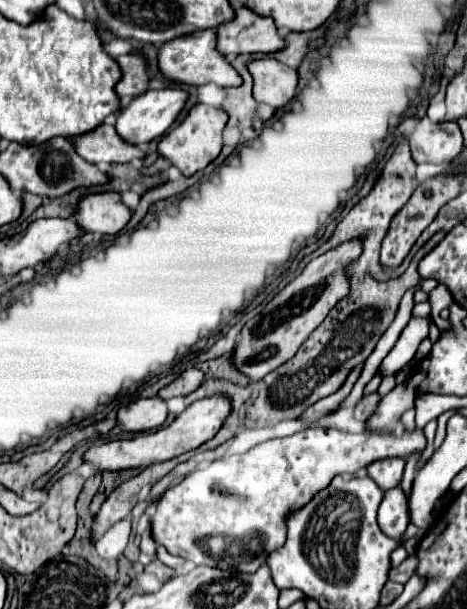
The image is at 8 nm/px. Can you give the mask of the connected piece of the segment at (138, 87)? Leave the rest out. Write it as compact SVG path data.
M126 54L116 58L122 68L122 80L116 86L120 102L126 106L132 98L144 94L148 90L148 60L142 54Z

